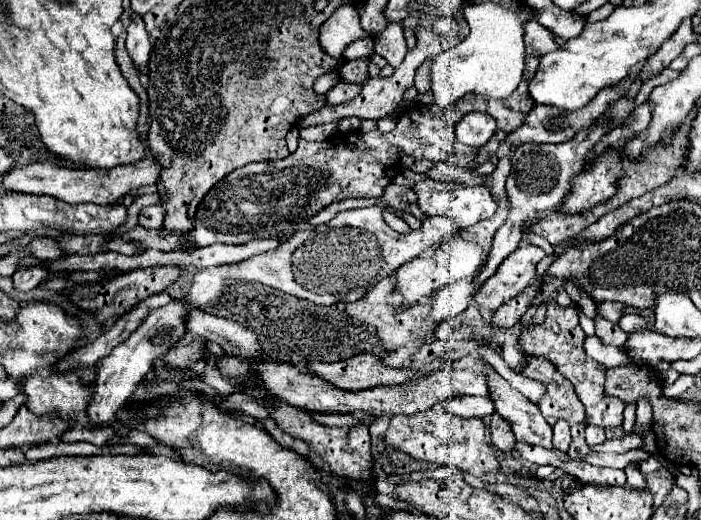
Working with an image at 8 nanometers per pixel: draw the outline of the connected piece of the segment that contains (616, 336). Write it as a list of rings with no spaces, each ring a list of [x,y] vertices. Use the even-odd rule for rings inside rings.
[[[601,315],[595,317],[595,331],[599,331],[599,339],[603,343],[611,343],[615,347],[623,347],[625,339],[627,339],[627,333],[617,323],[611,323],[609,319],[605,319]]]

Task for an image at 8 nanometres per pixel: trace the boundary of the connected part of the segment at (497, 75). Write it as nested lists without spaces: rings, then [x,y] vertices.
[[[479,3],[463,9],[469,25],[469,35],[453,49],[441,51],[431,61],[431,93],[433,105],[451,107],[467,93],[479,93],[493,99],[511,95],[521,83],[525,45],[523,45],[523,21],[525,13],[507,11],[495,3]]]

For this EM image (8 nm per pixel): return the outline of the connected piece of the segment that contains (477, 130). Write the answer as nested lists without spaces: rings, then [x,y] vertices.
[[[475,111],[465,115],[457,125],[457,141],[469,147],[481,147],[493,137],[495,129],[497,125],[491,115]]]

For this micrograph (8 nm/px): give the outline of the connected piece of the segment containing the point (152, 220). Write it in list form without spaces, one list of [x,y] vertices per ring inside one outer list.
[[[149,205],[143,207],[139,213],[139,225],[141,227],[149,227],[149,229],[161,229],[163,227],[163,219],[165,219],[165,211],[161,211],[161,205]]]

